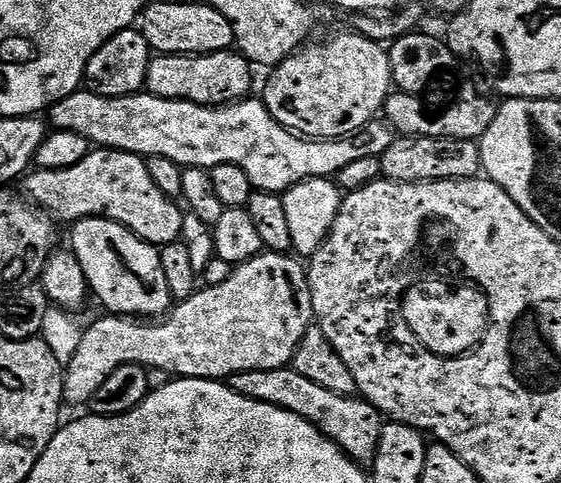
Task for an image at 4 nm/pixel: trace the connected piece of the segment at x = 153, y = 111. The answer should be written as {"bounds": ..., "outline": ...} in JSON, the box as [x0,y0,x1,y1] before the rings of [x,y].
{"bounds":[49,89,396,193],"outline":[[[80,89],[54,103],[49,108],[49,123],[54,130],[81,133],[96,148],[108,147],[118,151],[128,151],[134,155],[160,155],[169,157],[181,168],[201,167],[210,169],[217,165],[237,165],[249,177],[255,191],[282,193],[306,179],[331,179],[341,173],[341,169],[354,165],[365,157],[382,159],[385,149],[393,145],[396,133],[390,123],[382,117],[369,120],[361,129],[340,139],[308,139],[288,127],[282,127],[269,113],[262,98],[248,97],[236,103],[226,103],[223,107],[206,107],[193,101],[162,99],[156,95],[140,93],[125,97],[101,97],[97,93]]]}

